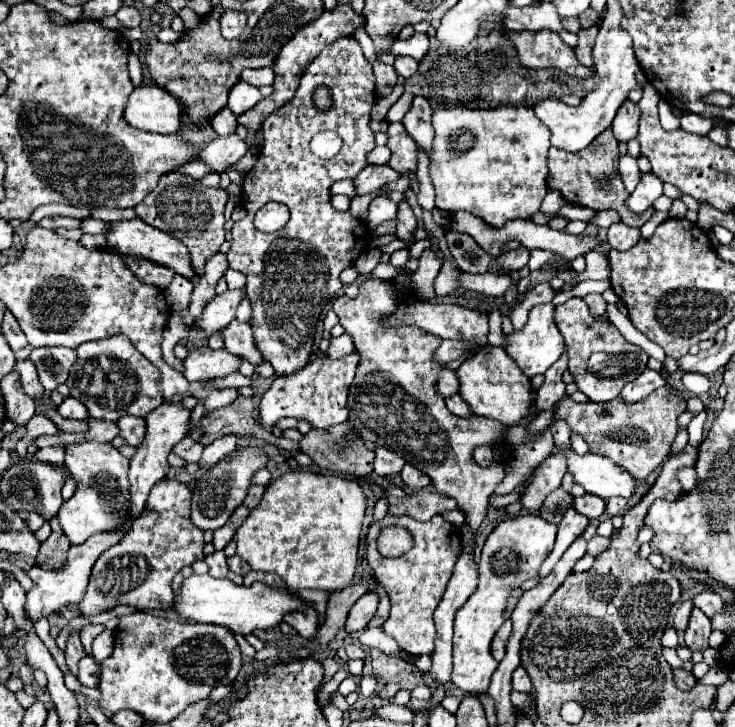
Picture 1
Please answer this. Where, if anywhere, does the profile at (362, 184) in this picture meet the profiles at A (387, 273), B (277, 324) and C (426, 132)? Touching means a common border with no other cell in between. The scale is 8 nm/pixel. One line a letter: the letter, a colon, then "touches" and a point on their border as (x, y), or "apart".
A: apart
B: touches (360, 171)
C: apart

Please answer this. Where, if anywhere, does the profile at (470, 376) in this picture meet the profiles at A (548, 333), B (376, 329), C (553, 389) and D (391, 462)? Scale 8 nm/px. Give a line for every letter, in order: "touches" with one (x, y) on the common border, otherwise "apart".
A: touches (516, 363)
B: touches (491, 418)
C: touches (531, 401)
D: apart

